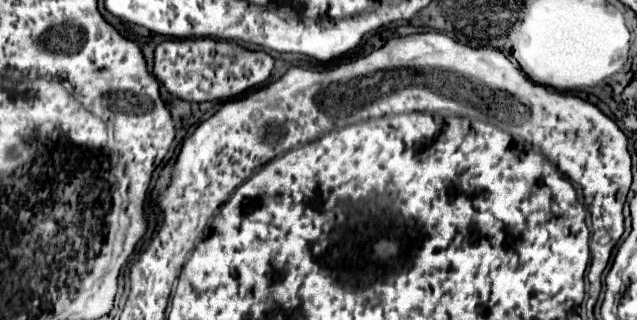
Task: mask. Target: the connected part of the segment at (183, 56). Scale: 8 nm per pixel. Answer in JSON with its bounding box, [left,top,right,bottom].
[154,39,274,101]

